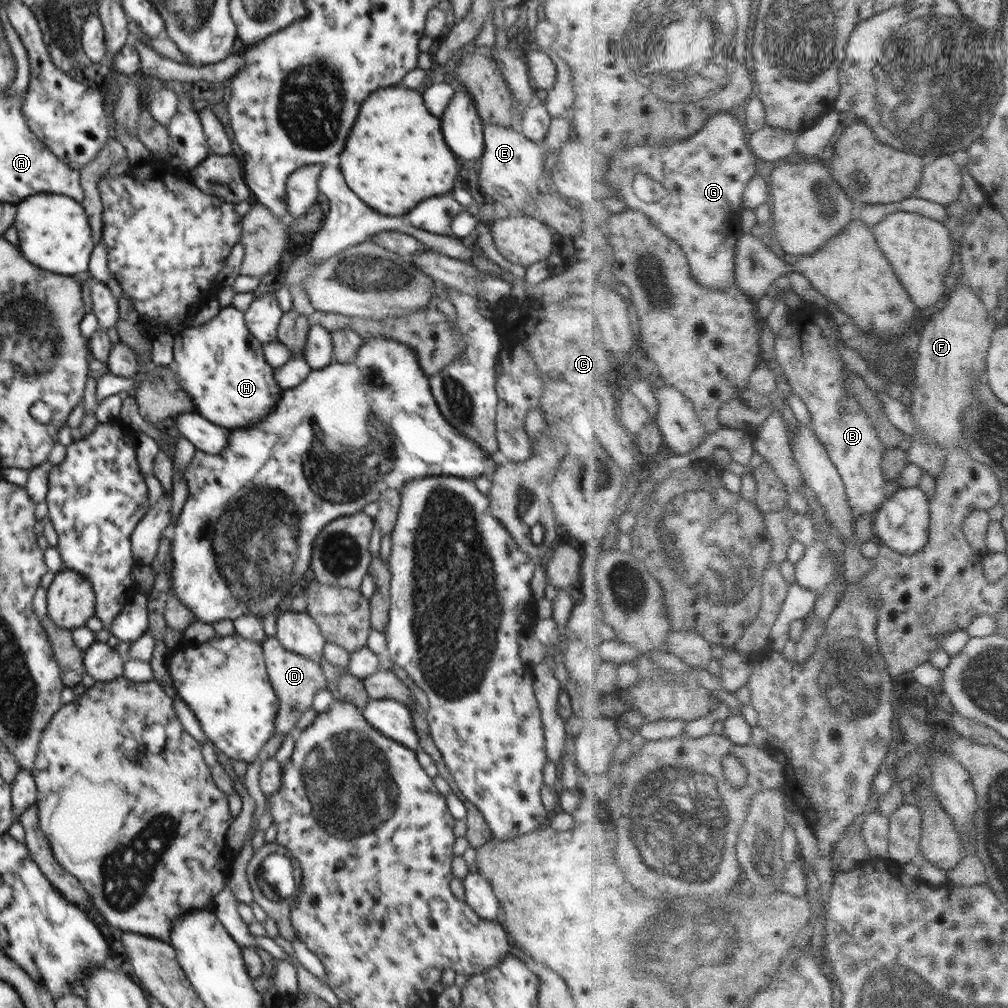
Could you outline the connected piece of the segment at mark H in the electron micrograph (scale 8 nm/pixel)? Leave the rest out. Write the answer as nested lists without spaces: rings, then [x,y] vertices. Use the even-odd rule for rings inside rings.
[[[232,304],[221,307],[220,312],[213,319],[200,327],[187,326],[174,338],[173,362],[177,365],[174,375],[178,386],[192,398],[196,413],[206,418],[210,423],[227,429],[250,428],[260,423],[274,405],[280,401],[284,392],[276,378],[276,370],[266,363],[262,354],[262,343],[248,330],[244,320],[244,312],[239,311]]]

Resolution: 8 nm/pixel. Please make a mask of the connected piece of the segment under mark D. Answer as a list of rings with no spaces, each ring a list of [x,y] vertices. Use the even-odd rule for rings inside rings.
[[[267,636],[261,645],[270,682],[280,701],[274,730],[276,734],[285,736],[288,732],[295,732],[294,726],[298,722],[300,714],[306,712],[310,707],[312,708],[312,698],[316,691],[320,688],[327,689],[328,678],[320,663],[286,650],[275,636]]]

